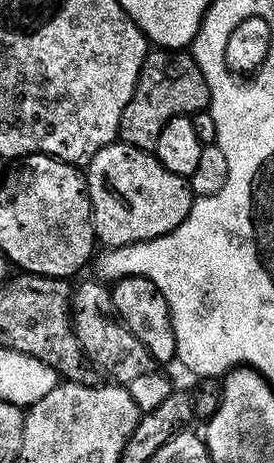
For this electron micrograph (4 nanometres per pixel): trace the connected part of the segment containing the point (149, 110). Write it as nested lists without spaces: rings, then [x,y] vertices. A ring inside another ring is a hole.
[[[151,49],[140,68],[136,88],[124,112],[120,112],[118,138],[129,146],[153,152],[156,140],[160,140],[160,131],[168,120],[193,116],[207,109],[209,104],[208,80],[204,80],[204,72],[200,72],[193,53],[185,49]]]

